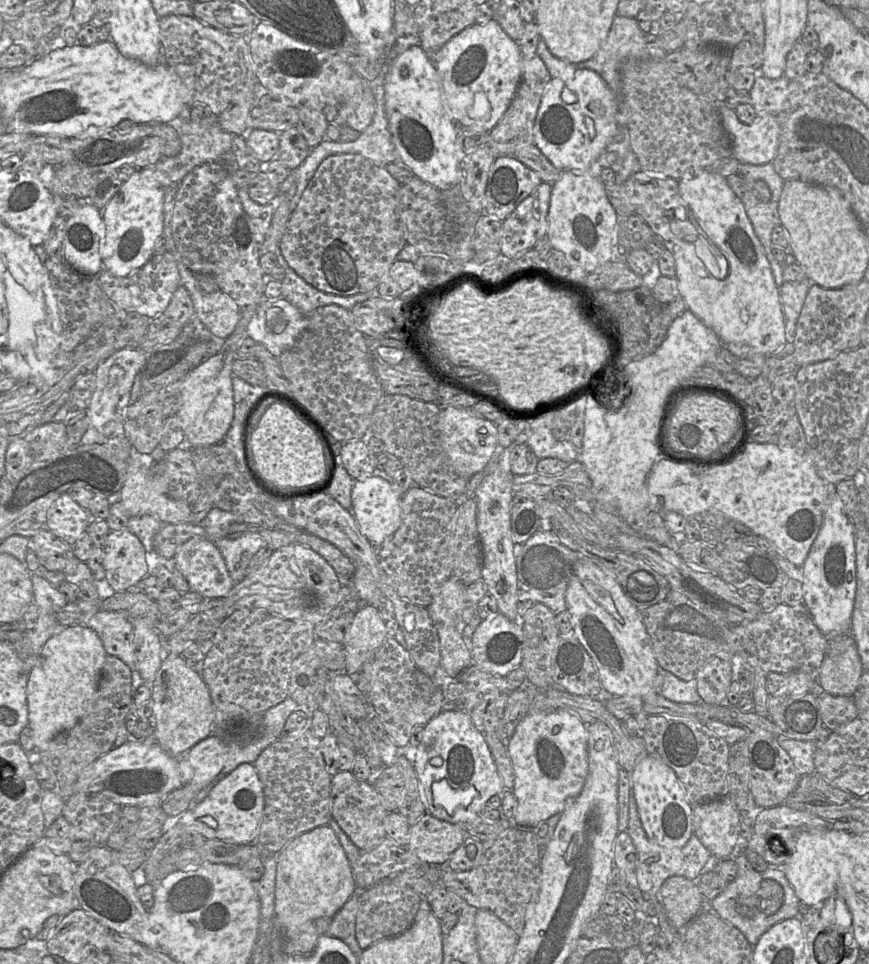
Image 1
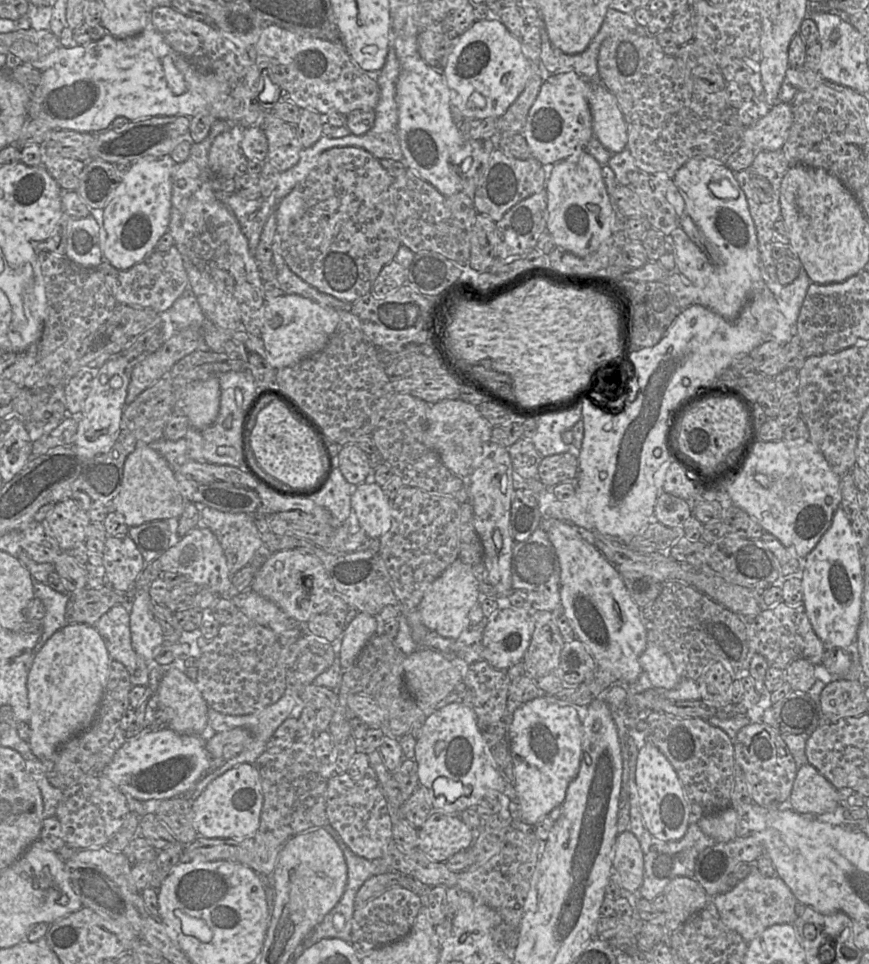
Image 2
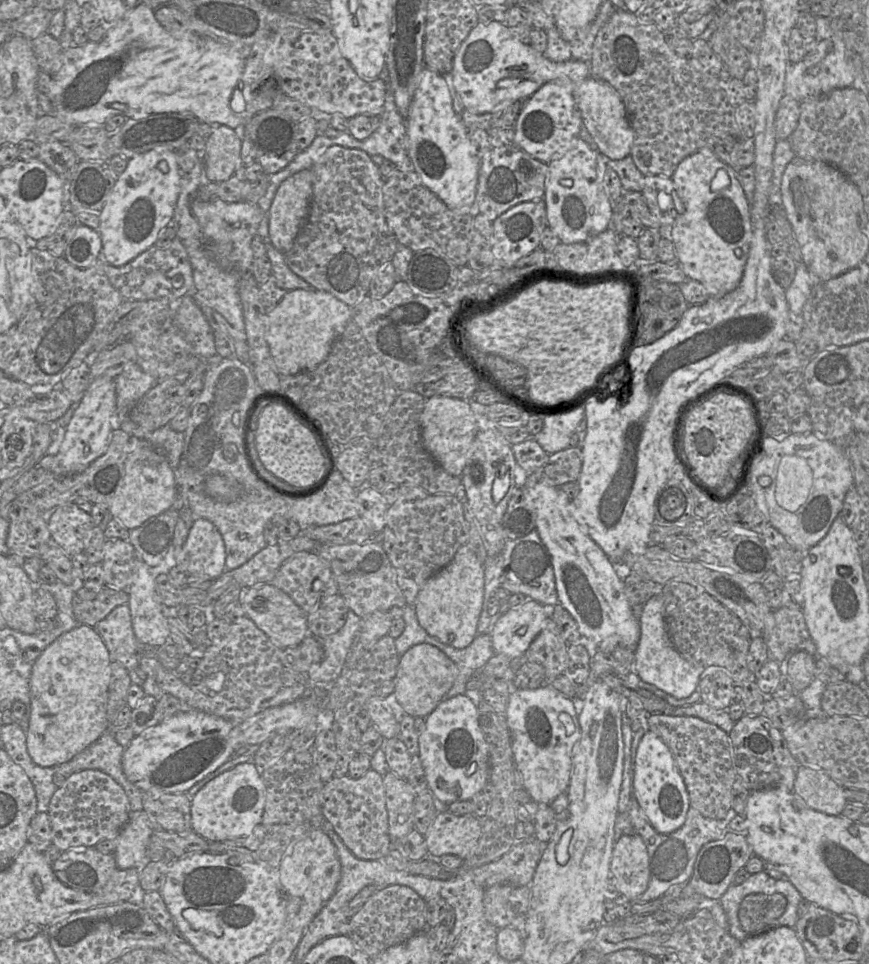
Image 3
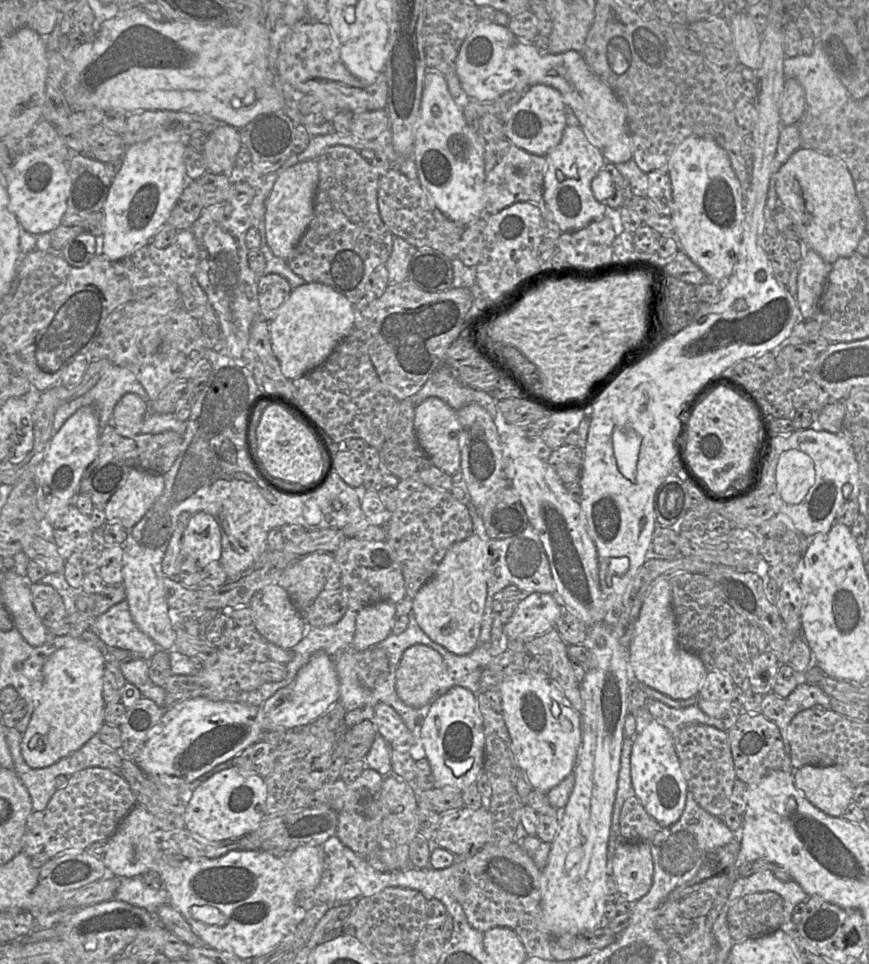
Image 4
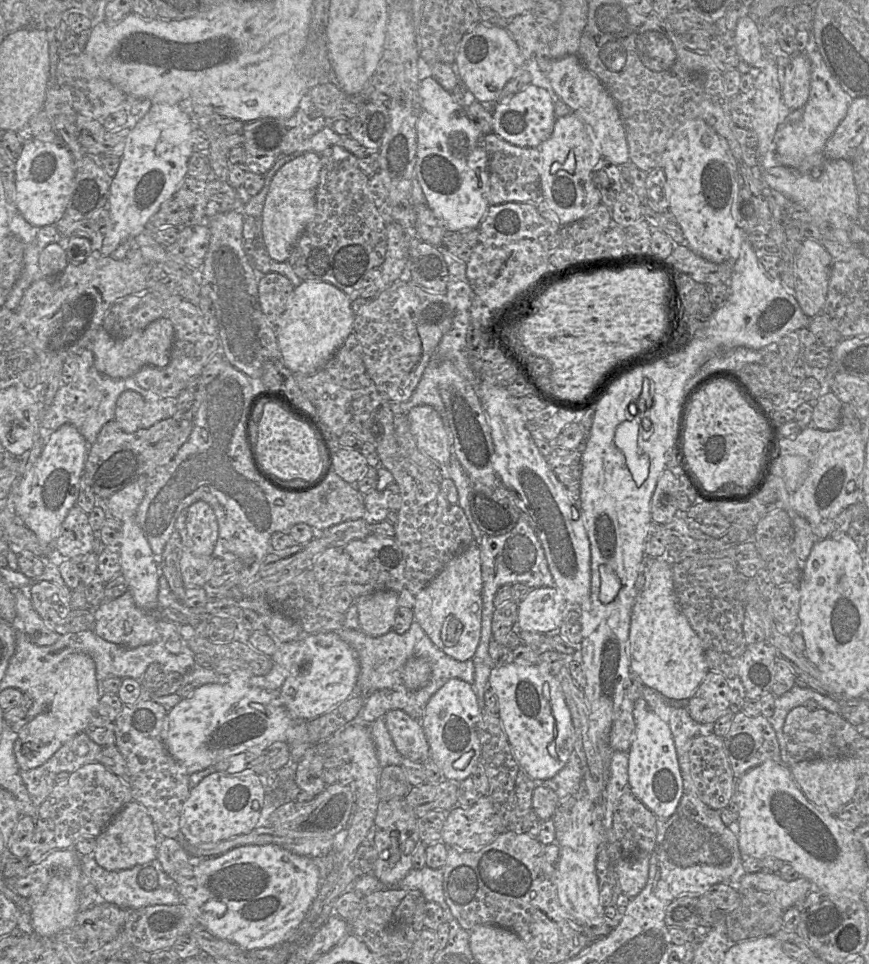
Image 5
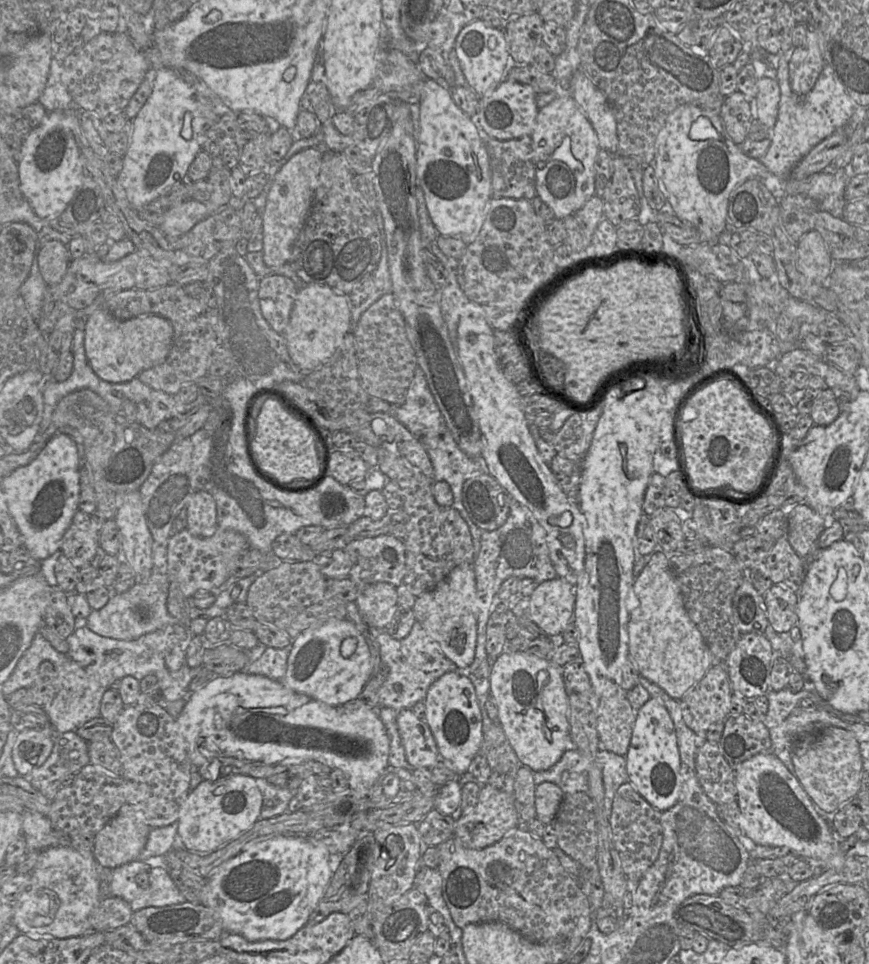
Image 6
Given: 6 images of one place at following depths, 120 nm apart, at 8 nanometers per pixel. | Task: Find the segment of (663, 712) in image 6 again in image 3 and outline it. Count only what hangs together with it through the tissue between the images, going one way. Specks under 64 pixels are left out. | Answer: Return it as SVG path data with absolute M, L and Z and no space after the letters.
M650 730L644 733L635 755L633 797L659 833L672 833L686 821L690 808L690 796L684 778L669 747Z

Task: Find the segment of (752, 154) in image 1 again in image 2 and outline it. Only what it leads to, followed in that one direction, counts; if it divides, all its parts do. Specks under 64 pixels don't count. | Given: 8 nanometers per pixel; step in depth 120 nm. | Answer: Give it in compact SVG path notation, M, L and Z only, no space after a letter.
M777 102L768 111L763 111L759 120L743 129L742 144L756 151L782 149L793 124L789 103Z

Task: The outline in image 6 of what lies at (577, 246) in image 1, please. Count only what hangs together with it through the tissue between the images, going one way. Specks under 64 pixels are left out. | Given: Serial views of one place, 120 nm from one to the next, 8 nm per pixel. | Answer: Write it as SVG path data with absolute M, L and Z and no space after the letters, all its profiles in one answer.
M558 96L539 109L536 125L530 137L533 140L532 149L536 167L537 195L553 210L556 218L563 220L579 210L595 195L595 161L601 149L597 134L572 96Z

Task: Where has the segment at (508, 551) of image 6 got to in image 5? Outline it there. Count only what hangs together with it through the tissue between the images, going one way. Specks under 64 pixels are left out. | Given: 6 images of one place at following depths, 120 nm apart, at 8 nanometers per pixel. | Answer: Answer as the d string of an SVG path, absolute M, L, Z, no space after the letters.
M521 517L515 527L508 533L499 536L483 534L480 543L482 589L482 626L480 642L472 658L474 665L473 687L481 712L485 710L484 694L489 688L489 677L494 667L489 655L492 639L492 619L495 611L494 598L498 589L506 584L523 583L530 588L554 587L555 582L548 568L543 547L526 518Z

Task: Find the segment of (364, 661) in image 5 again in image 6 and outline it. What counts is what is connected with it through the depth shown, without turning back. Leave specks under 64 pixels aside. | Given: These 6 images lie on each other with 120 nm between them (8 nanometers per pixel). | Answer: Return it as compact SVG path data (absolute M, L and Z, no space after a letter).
M415 621L409 634L398 640L386 629L375 629L368 626L366 639L375 641L380 651L382 668L385 671L384 681L379 689L379 706L390 707L396 711L412 709L419 701L424 701L429 687L443 674L465 669L458 667L445 656L440 645L431 638L418 621Z

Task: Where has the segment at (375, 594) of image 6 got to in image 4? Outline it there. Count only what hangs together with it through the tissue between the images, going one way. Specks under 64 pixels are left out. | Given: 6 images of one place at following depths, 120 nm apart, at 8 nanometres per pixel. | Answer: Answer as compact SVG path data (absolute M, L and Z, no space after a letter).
M382 601L364 606L357 612L352 648L364 652L379 645L391 633L396 604Z

